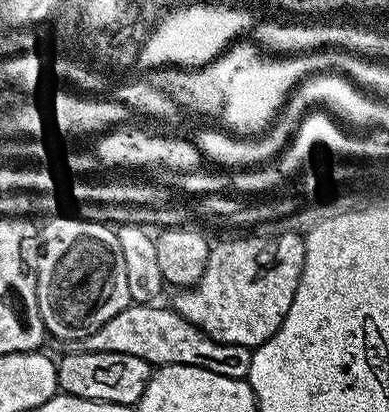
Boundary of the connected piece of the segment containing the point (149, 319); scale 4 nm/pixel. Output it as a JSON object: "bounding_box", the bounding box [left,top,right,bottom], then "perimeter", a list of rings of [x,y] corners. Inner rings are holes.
{"bounding_box":[67,303,253,380],"perimeter":[[[131,303],[126,310],[122,310],[122,314],[114,314],[114,318],[106,322],[106,326],[94,330],[94,334],[81,340],[67,341],[67,351],[130,354],[134,358],[142,358],[147,364],[153,366],[189,364],[202,366],[202,370],[214,370],[214,374],[222,374],[226,378],[242,380],[247,377],[253,349],[218,342],[200,328],[195,328],[189,320],[182,318],[171,307],[158,307],[155,303]]]}

